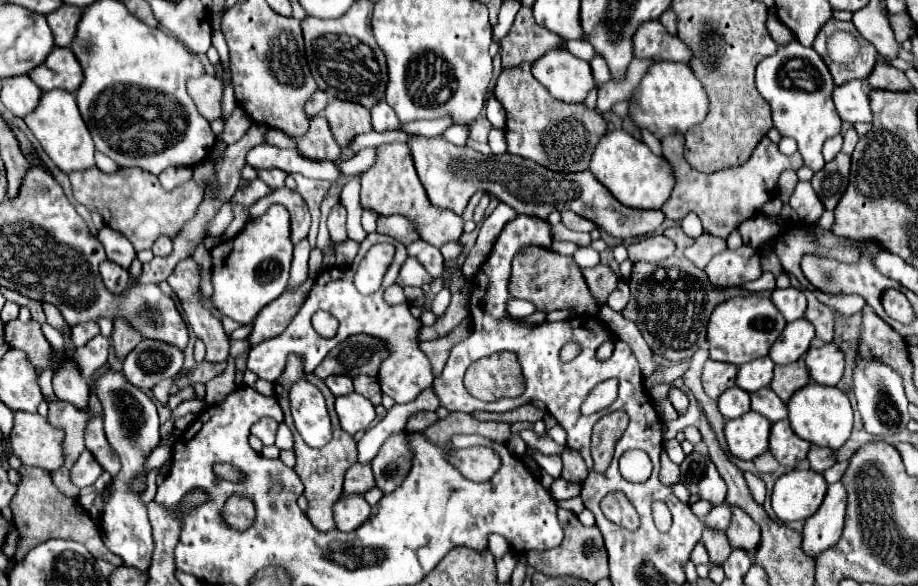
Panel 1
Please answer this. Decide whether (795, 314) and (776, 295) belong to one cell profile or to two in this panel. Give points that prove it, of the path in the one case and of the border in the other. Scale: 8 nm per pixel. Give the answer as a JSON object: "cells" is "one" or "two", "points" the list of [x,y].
{"cells":"one","points":[[783,307]]}

